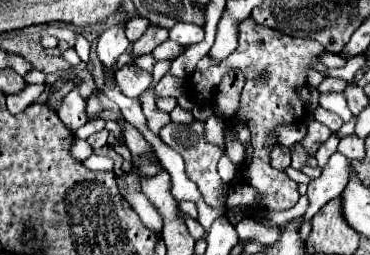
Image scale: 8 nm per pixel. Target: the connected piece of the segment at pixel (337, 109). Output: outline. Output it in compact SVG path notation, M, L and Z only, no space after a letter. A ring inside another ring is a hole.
M321 93L319 95L319 105L323 109L329 109L333 113L337 113L343 121L349 121L351 119L351 111L347 107L347 99L345 99L345 93Z

